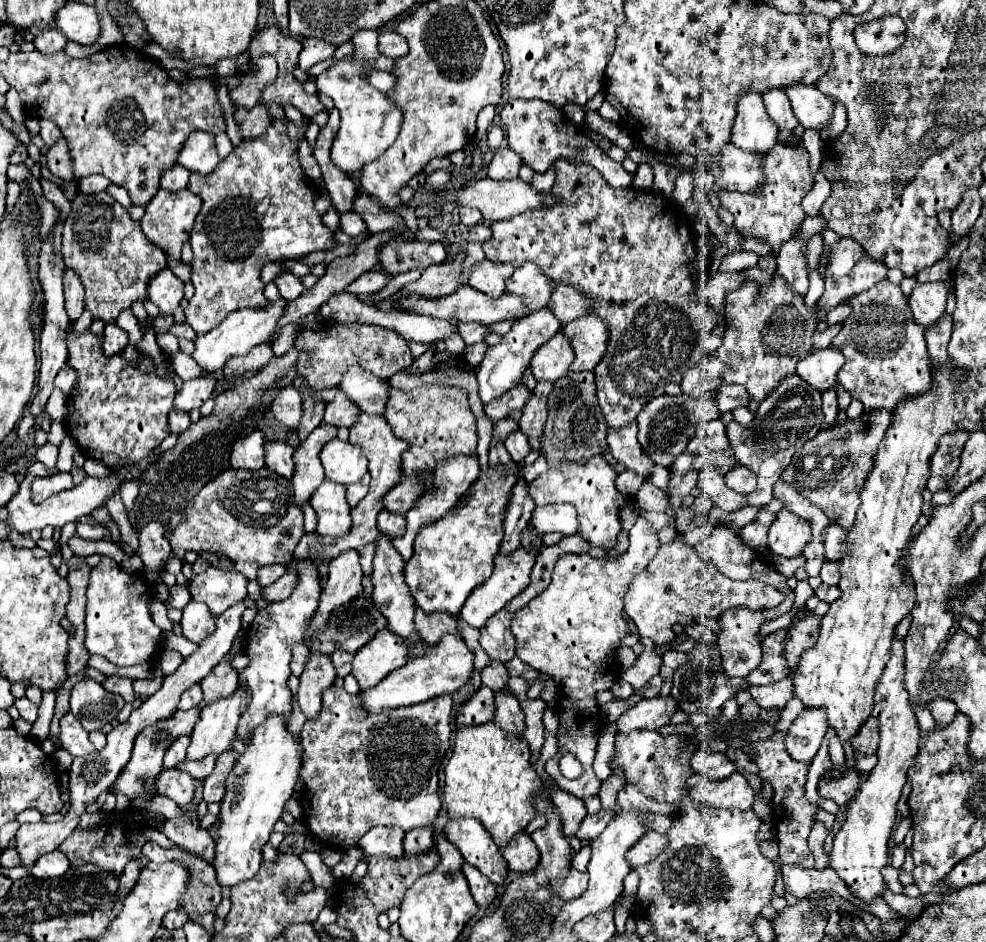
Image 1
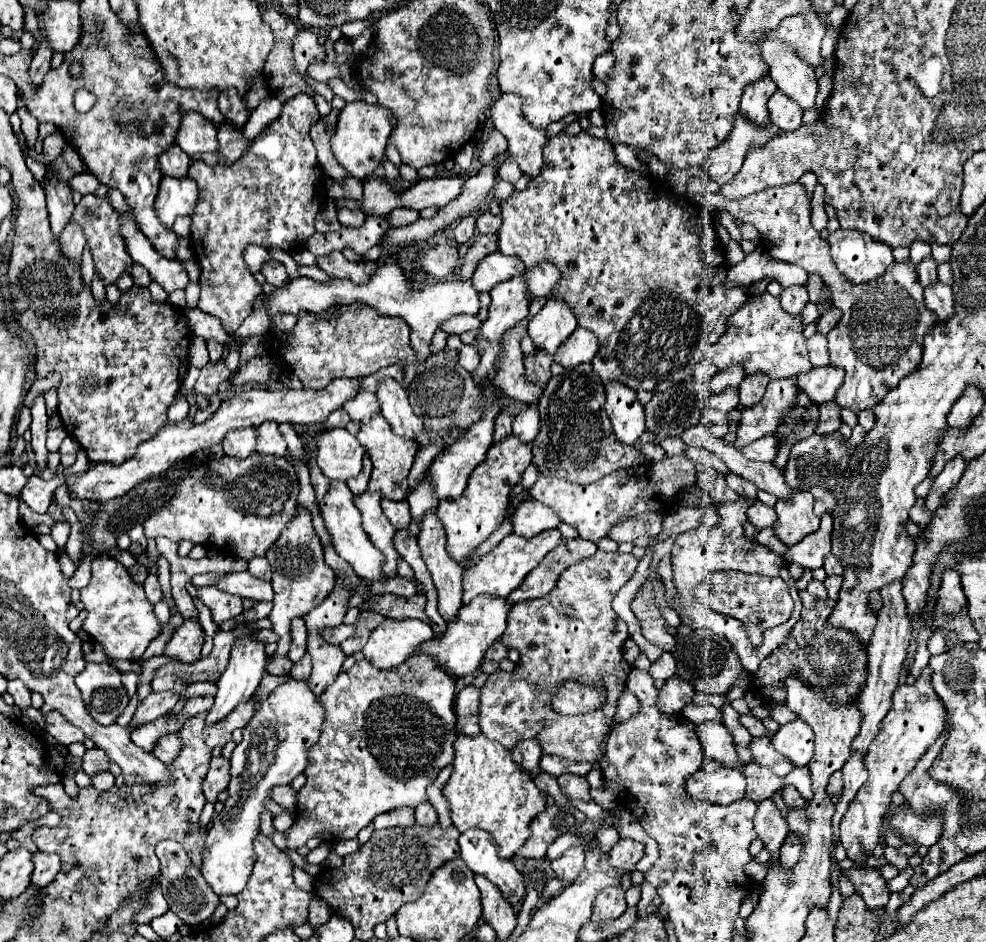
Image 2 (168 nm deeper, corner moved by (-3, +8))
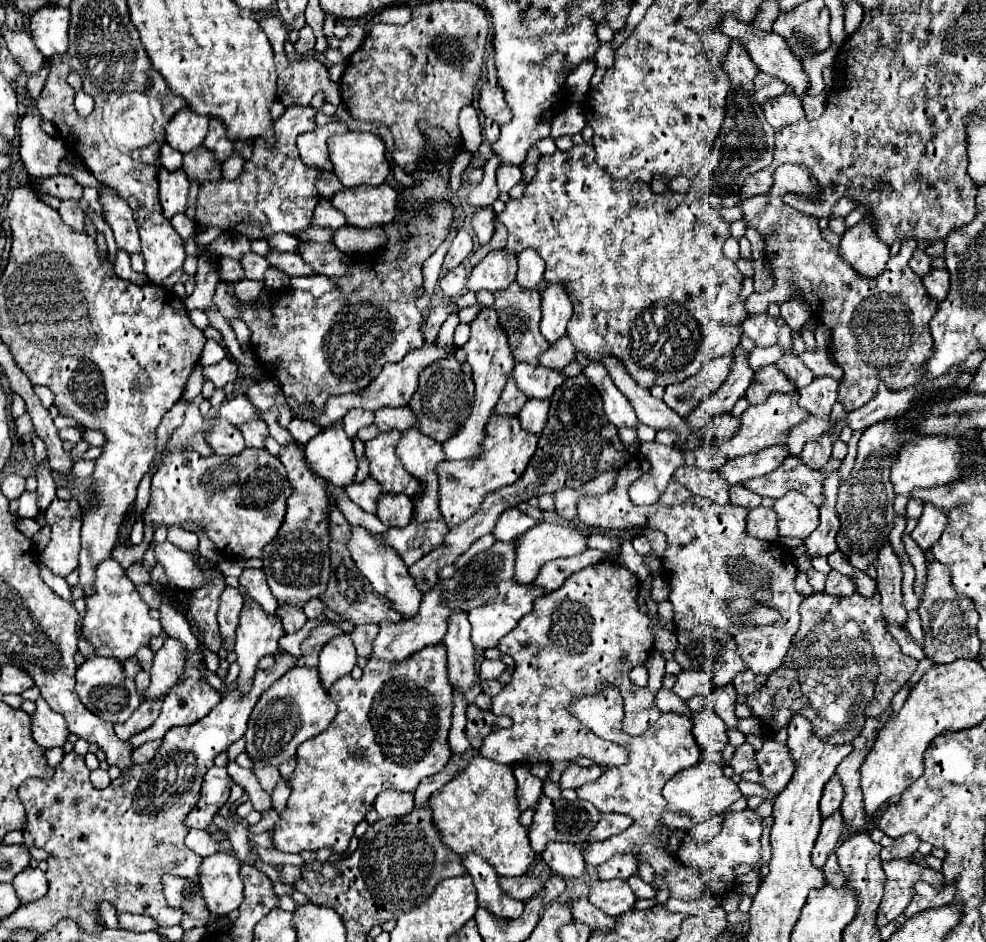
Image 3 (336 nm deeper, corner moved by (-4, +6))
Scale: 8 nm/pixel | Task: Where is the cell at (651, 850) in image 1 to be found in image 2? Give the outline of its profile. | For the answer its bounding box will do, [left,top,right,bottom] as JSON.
[610,839,644,873]

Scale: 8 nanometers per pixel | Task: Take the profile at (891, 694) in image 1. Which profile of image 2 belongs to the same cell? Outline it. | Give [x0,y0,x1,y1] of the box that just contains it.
[840,667,944,867]

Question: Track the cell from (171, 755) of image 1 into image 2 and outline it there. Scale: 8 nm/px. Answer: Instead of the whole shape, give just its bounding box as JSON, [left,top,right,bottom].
[154,733,184,763]

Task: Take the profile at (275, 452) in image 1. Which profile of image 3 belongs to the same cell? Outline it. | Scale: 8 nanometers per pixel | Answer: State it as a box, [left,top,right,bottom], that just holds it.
[239,417,269,447]

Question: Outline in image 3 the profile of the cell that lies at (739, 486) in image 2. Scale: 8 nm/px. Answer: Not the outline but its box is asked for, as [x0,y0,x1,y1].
[729,485,761,509]

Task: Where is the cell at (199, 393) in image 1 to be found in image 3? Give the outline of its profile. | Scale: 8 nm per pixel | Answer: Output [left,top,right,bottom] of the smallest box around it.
[203,357,239,387]

